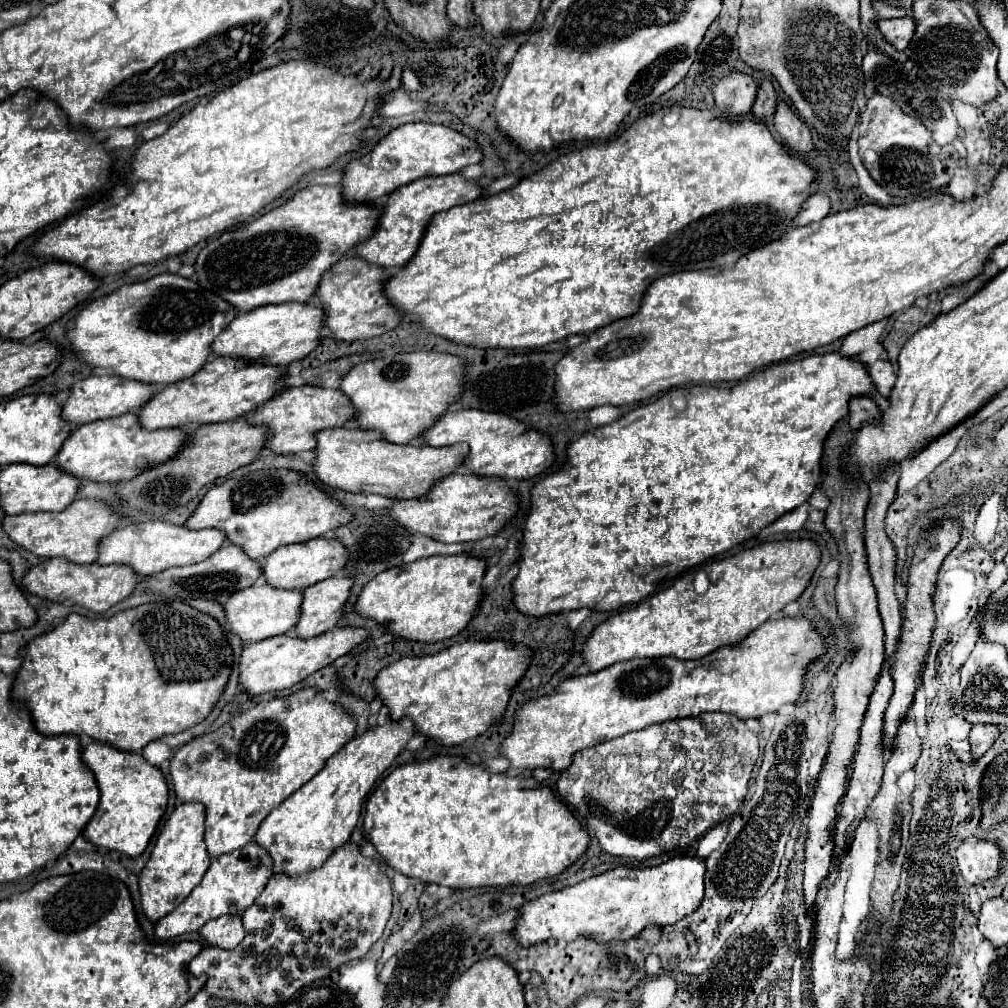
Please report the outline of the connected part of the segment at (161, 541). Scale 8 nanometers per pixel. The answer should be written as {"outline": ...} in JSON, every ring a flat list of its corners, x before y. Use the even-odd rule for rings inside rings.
{"outline":[[145,521,145,523,129,523,125,529,115,529,111,535,105,535,97,543,97,563,111,565,121,563,129,565,137,575,155,575,169,567,193,565,207,559,213,551,217,551,225,543,225,535,215,529,199,529,191,531,181,525,169,525,163,521]]}

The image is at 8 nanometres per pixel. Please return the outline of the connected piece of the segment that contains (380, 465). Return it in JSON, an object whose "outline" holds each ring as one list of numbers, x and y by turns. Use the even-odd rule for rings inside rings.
{"outline":[[351,425,341,429,323,429,315,433,317,447,313,459,313,475,317,481,331,489,349,493,377,493,389,499,415,499,429,491,429,487,459,469,463,455,469,447,465,443,453,447,427,447,427,445,393,445,385,443,379,431,365,431]]}

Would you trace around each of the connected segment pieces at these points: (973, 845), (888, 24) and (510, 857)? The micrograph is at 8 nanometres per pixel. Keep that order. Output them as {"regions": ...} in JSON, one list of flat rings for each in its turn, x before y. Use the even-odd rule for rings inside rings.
{"regions":[[[963,841,957,849,957,863,967,883,981,883,999,873,999,849,989,841]],[[903,17,903,19,885,19,877,21,877,29,881,35,891,43,897,51,907,49,913,33,915,33,915,21,913,17]],[[443,755,433,757,429,761,423,761,423,763,407,763,407,765,397,767,395,771,391,771,391,775,387,775,367,799,365,817,363,817,363,833,373,843,373,847,381,855,381,859,391,869,395,869,395,871,399,871,407,877,419,879,423,883,437,883,437,885,449,887,453,891,457,891,457,889,477,889,477,887,531,885,535,881,555,877,555,875,563,873,573,861,577,861,585,853,587,843,589,843,589,835,581,829,581,823,571,815,567,805,561,803,553,795,553,791,547,785,537,783,533,777,529,777,529,785,527,785,527,779,521,777,521,775,509,777,505,773,489,773,483,765,469,765,461,757,443,757]]]}

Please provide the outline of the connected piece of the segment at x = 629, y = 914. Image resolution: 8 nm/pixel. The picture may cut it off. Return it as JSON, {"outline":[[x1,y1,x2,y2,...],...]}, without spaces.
{"outline":[[687,855,657,867,617,867,521,905,517,909,513,937,523,947,543,941,573,941,577,937,595,939,599,943,629,941,649,925,673,925,695,911,703,899,703,879,705,863]]}

